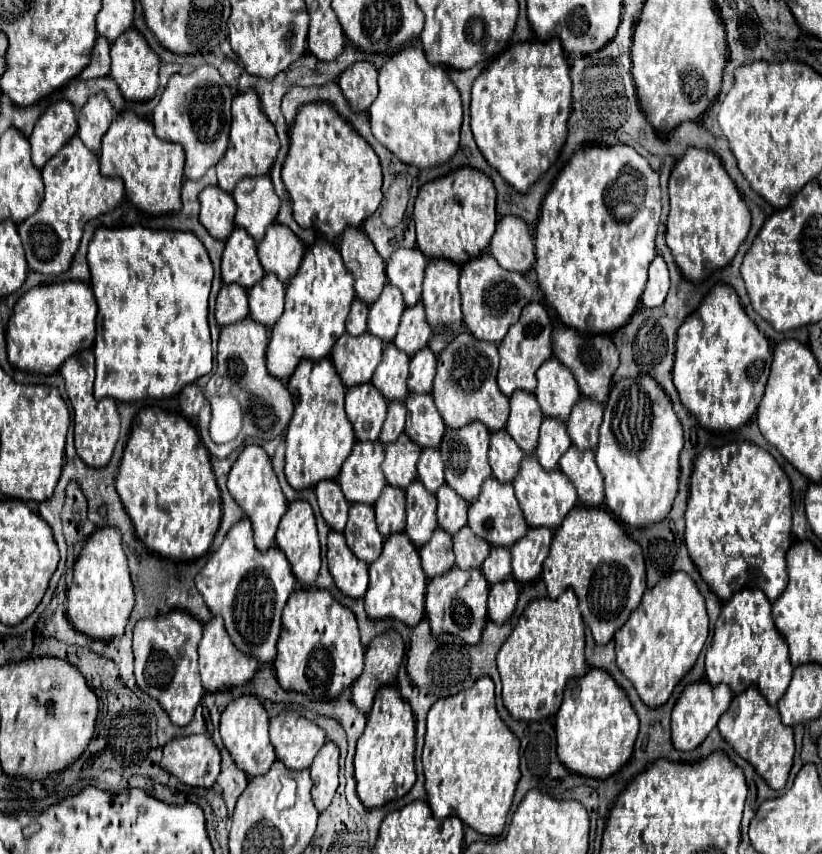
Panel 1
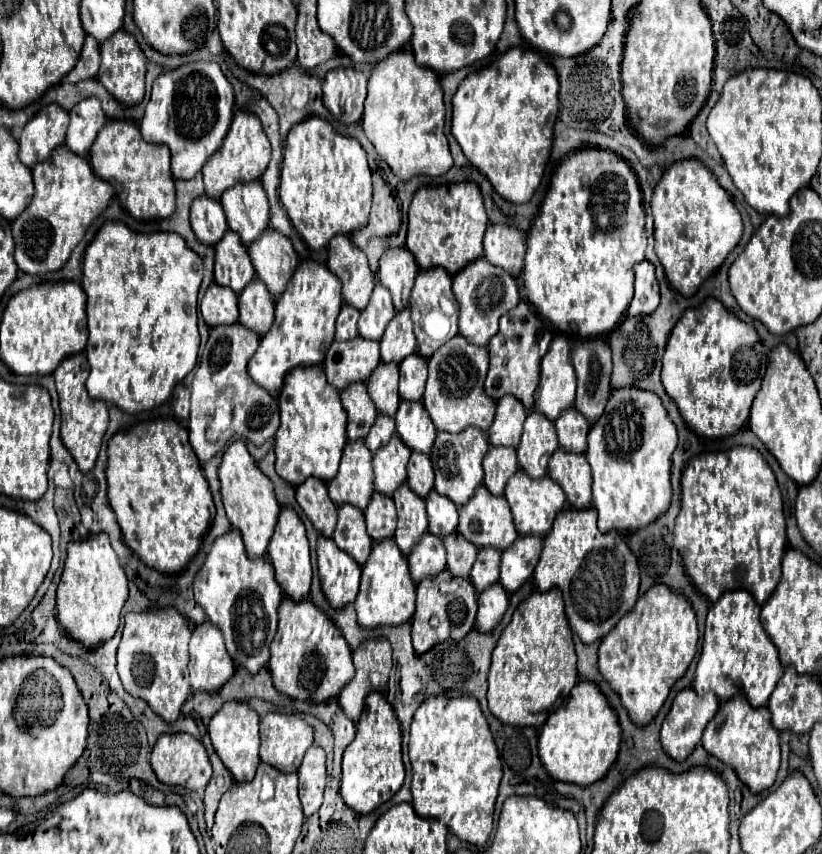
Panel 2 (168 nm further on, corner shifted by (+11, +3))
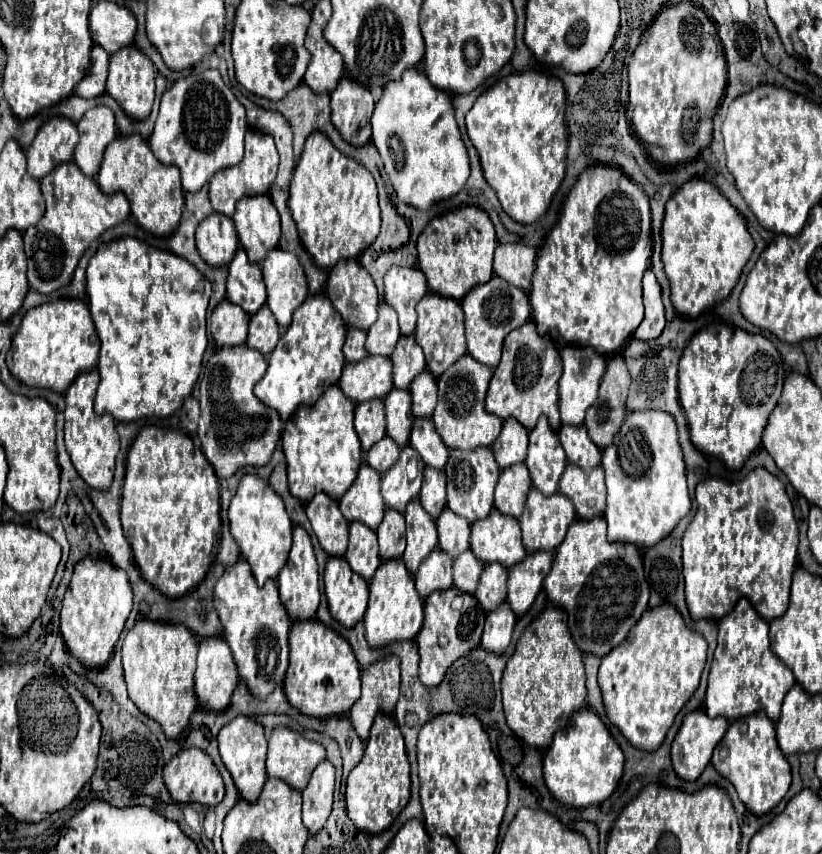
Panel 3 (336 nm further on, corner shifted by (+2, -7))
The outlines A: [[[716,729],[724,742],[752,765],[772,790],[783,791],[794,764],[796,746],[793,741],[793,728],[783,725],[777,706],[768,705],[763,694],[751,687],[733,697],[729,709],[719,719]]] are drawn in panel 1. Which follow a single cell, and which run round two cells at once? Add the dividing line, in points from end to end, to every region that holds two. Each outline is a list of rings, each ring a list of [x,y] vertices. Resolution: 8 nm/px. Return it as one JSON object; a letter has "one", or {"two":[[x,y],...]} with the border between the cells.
{"A":"one"}

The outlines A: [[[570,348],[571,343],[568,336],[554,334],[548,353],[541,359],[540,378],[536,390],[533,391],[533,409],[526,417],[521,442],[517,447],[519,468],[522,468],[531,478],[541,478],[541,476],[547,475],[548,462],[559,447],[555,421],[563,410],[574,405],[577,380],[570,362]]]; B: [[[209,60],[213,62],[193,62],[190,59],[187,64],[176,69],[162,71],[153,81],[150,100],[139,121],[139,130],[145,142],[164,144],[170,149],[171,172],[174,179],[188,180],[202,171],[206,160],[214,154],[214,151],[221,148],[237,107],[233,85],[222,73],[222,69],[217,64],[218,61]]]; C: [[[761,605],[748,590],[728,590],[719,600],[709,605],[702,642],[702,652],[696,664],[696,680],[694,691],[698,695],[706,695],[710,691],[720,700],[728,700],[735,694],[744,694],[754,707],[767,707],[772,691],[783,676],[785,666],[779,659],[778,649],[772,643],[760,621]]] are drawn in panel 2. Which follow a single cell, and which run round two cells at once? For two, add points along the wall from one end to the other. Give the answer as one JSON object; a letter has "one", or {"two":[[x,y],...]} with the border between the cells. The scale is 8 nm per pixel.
{"A":{"two":[[533,408],[536,412],[542,413],[554,422]]},"B":"one","C":"one"}

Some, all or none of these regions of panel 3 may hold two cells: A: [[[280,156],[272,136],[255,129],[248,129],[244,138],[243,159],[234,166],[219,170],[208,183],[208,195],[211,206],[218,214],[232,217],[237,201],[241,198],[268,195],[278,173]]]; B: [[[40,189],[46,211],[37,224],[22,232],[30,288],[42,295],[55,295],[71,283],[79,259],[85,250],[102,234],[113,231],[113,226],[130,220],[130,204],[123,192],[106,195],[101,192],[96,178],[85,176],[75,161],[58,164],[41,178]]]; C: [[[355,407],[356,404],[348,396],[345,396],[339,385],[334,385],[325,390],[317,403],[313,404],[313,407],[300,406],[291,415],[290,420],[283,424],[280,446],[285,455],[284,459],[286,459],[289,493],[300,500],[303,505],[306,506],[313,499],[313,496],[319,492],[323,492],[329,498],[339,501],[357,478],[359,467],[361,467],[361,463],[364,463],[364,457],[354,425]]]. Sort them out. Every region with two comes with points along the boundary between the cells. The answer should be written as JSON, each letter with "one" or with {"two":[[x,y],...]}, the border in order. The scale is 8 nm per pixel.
{"A":"one","B":"one","C":"one"}

